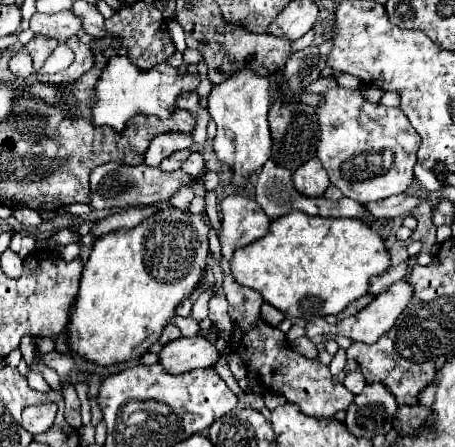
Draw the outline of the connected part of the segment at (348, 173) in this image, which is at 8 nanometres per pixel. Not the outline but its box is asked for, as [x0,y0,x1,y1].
[315,88,421,204]

